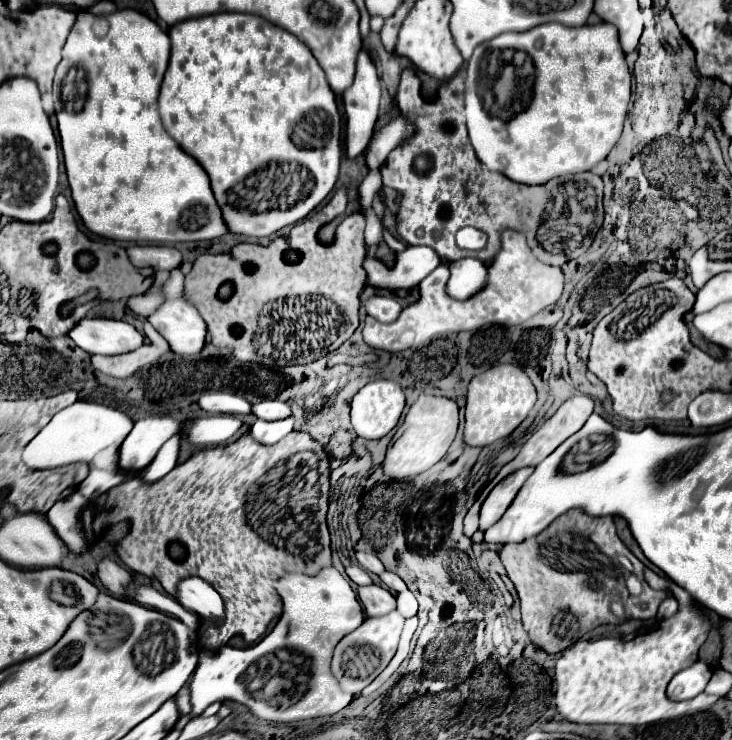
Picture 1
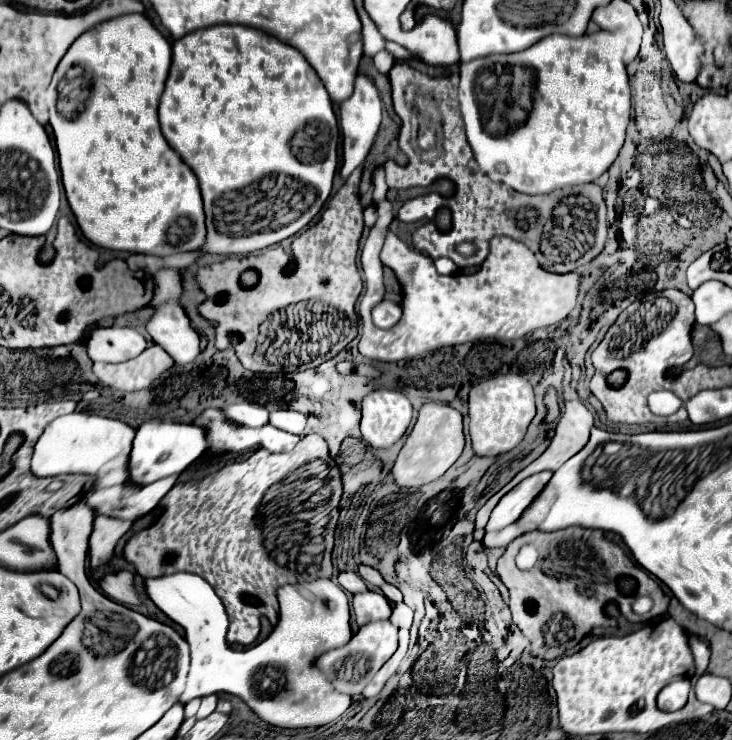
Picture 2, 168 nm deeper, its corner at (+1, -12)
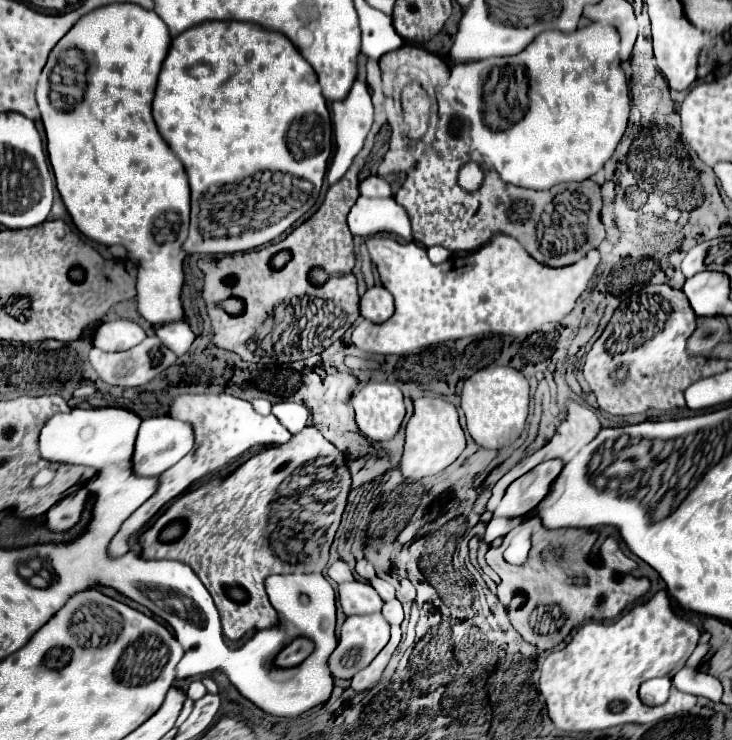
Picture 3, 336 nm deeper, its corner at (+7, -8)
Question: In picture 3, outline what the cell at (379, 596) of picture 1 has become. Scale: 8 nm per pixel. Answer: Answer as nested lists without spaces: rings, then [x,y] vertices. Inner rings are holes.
[[[345,582],[337,588],[339,592],[339,602],[341,608],[347,616],[351,614],[373,614],[373,612],[381,612],[383,600],[381,596],[375,592],[375,588],[371,584],[365,582]]]

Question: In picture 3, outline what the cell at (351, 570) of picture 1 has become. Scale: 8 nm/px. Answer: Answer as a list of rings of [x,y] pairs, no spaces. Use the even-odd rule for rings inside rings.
[[[337,560],[335,564],[331,564],[331,566],[329,566],[329,570],[327,570],[327,574],[329,574],[329,578],[331,578],[331,580],[335,580],[337,584],[353,580],[353,572],[349,570],[349,566],[347,566],[343,560]]]

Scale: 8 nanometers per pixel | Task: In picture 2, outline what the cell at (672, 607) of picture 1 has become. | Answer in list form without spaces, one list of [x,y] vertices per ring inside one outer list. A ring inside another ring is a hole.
[[[689,636],[689,645],[692,650],[696,674],[701,676],[708,668],[711,650],[709,646],[696,636]]]

